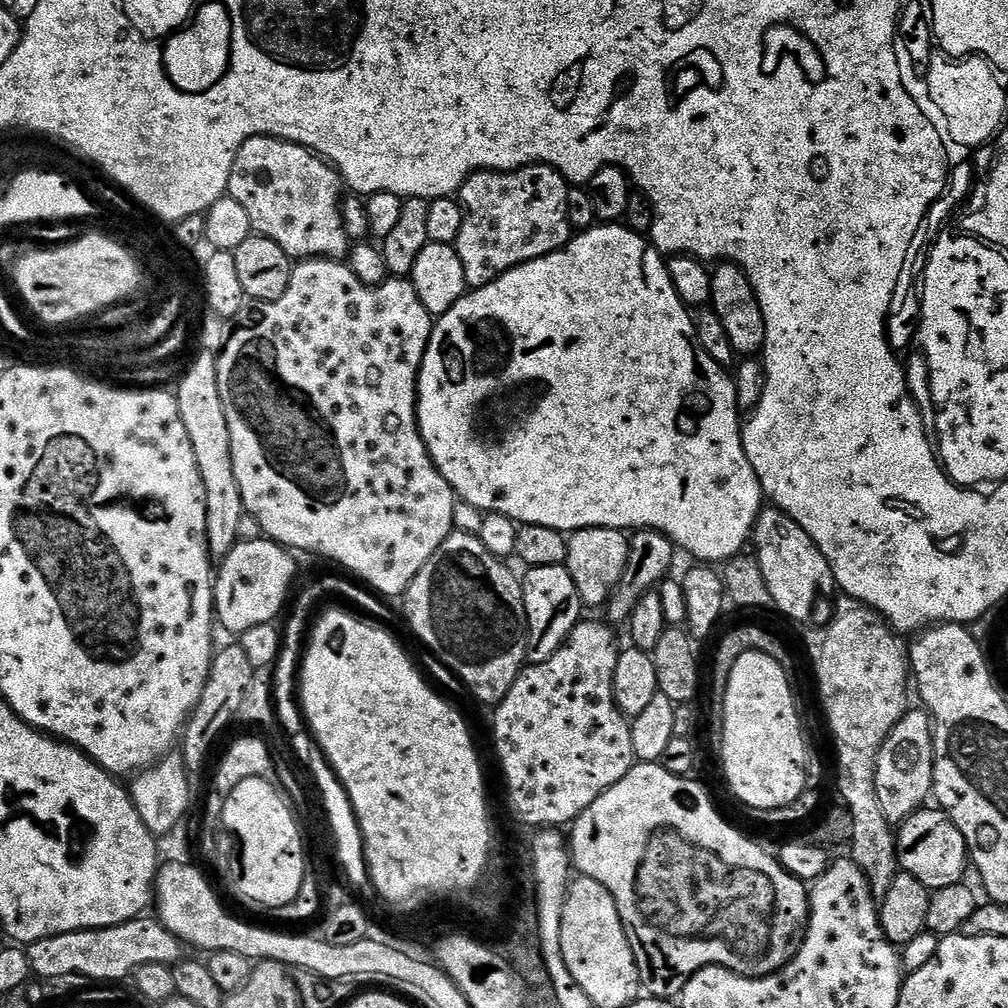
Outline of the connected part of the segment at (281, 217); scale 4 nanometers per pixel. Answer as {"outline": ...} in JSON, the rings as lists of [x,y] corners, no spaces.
{"outline":[[[252,136],[236,151],[236,157],[230,170],[230,182],[228,183],[226,192],[227,195],[234,198],[234,202],[238,202],[246,210],[246,215],[250,218],[250,226],[252,227],[253,233],[262,238],[270,238],[270,242],[274,242],[275,245],[280,246],[288,256],[292,257],[293,261],[299,262],[317,258],[343,261],[347,257],[350,251],[350,241],[344,229],[342,210],[340,209],[342,197],[346,192],[345,185],[342,183],[340,173],[337,169],[333,168],[327,160],[312,153],[310,149],[302,147],[301,144],[295,144],[289,140],[279,140],[273,136]]]}

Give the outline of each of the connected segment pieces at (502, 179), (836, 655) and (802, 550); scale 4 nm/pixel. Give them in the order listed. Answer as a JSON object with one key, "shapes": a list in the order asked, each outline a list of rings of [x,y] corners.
{"shapes":[[[[528,164],[513,172],[473,172],[458,193],[460,208],[464,211],[462,234],[455,242],[458,258],[462,258],[462,270],[466,270],[469,289],[481,288],[494,282],[502,274],[530,262],[534,258],[548,256],[559,248],[565,248],[574,233],[566,214],[566,198],[570,185],[556,168],[549,164]]],[[[840,598],[836,604],[836,613],[832,616],[832,621],[829,624],[824,624],[821,628],[816,628],[808,637],[805,638],[804,644],[808,647],[808,656],[812,659],[812,668],[816,671],[816,684],[820,687],[820,700],[824,703],[824,716],[828,719],[828,728],[832,731],[832,736],[836,739],[836,760],[840,765],[836,768],[836,788],[839,799],[846,802],[846,806],[850,810],[850,815],[854,817],[854,830],[852,831],[852,839],[850,841],[850,859],[861,868],[866,874],[868,883],[872,885],[872,895],[877,898],[883,898],[886,890],[890,890],[890,882],[894,882],[898,865],[896,863],[896,832],[893,825],[888,823],[886,814],[882,814],[882,806],[878,802],[878,794],[876,793],[876,759],[882,750],[882,746],[886,742],[886,738],[890,734],[890,730],[894,730],[894,726],[902,719],[905,712],[909,711],[910,704],[908,704],[908,688],[910,692],[910,660],[906,655],[906,644],[900,640],[901,637],[897,635],[891,624],[879,616],[874,609],[866,606],[857,600],[850,600],[847,598]]],[[[775,506],[761,511],[754,529],[754,558],[760,564],[762,578],[770,590],[772,608],[792,620],[808,620],[823,592],[833,591],[836,580],[819,546],[790,518],[787,512]]]]}

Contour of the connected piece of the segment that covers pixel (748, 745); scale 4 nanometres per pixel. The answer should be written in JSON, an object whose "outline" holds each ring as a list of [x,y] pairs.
{"outline":[[[761,652],[742,654],[730,670],[724,703],[724,741],[720,744],[720,756],[724,759],[724,776],[732,792],[744,804],[767,810],[793,804],[809,787],[808,753],[810,745],[804,741],[804,728],[800,725],[800,712],[796,709],[796,696],[792,693],[789,673],[774,658]]]}

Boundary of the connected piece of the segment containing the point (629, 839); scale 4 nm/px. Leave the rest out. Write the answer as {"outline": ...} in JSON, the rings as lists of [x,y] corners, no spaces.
{"outline":[[[637,762],[631,770],[606,794],[599,796],[586,811],[572,821],[570,825],[570,851],[575,871],[582,876],[594,878],[594,882],[602,882],[606,890],[614,898],[618,906],[618,914],[622,918],[622,926],[626,930],[626,938],[630,942],[630,950],[634,950],[636,965],[640,971],[640,983],[643,991],[652,998],[676,998],[681,990],[690,982],[698,970],[717,964],[720,968],[729,968],[740,976],[769,976],[780,972],[798,954],[800,943],[804,941],[804,933],[808,926],[809,889],[805,881],[799,880],[794,874],[785,870],[779,859],[772,856],[760,844],[747,840],[732,824],[724,821],[722,813],[716,809],[714,801],[708,797],[708,792],[696,781],[696,778],[675,776],[670,774],[660,763],[646,764]]]}

